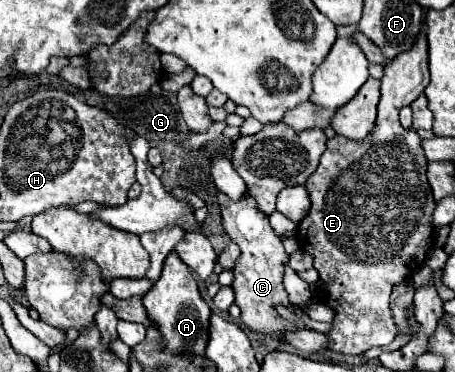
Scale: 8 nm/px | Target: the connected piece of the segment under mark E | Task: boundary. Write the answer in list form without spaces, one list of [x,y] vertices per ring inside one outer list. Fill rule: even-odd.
[[[423,21],[421,25],[421,31],[417,35],[417,41],[413,43],[413,47],[401,55],[397,55],[393,61],[389,61],[385,65],[385,73],[381,77],[381,101],[379,101],[379,113],[377,113],[377,123],[375,123],[375,129],[373,129],[373,135],[369,135],[369,139],[363,139],[363,141],[351,141],[351,139],[345,139],[345,137],[333,137],[327,141],[327,149],[325,153],[321,155],[321,163],[319,167],[315,169],[315,173],[307,179],[305,187],[309,191],[309,197],[311,197],[311,211],[307,213],[307,217],[299,223],[297,227],[297,241],[301,245],[303,251],[311,253],[313,255],[313,267],[319,271],[319,277],[321,281],[329,283],[329,297],[323,297],[323,301],[327,305],[331,305],[335,309],[335,319],[333,319],[333,329],[327,333],[331,345],[329,349],[337,351],[337,353],[345,353],[345,355],[363,355],[365,351],[369,351],[371,347],[383,347],[383,345],[389,345],[393,343],[395,335],[397,335],[397,329],[395,329],[395,323],[391,319],[391,309],[389,309],[389,295],[393,291],[393,287],[405,279],[409,279],[427,259],[427,253],[429,249],[433,247],[433,209],[435,209],[435,201],[433,201],[433,193],[431,193],[431,187],[429,187],[429,181],[427,181],[427,159],[425,159],[425,153],[421,149],[421,137],[415,133],[415,131],[409,131],[405,129],[401,123],[399,123],[399,109],[401,107],[407,107],[411,105],[421,93],[423,89],[429,85],[429,61],[427,61],[427,37],[425,37],[425,29],[427,29],[427,23]]]

